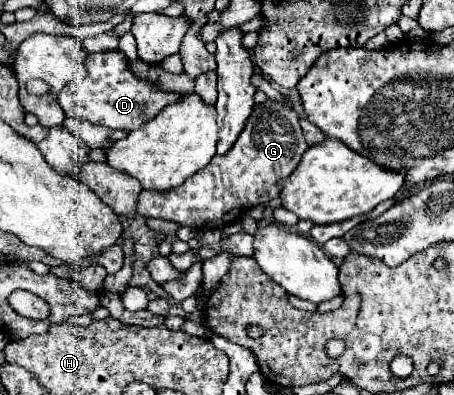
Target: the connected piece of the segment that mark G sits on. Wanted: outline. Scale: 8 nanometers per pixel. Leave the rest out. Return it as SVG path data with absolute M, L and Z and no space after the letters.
M286 96L280 102L268 98L264 104L254 106L244 130L224 156L214 156L198 174L166 194L142 190L138 210L142 210L142 216L146 218L172 220L194 230L226 228L242 218L248 208L276 198L280 194L278 182L292 174L306 150L308 144L300 128L300 116L292 108L292 102Z

